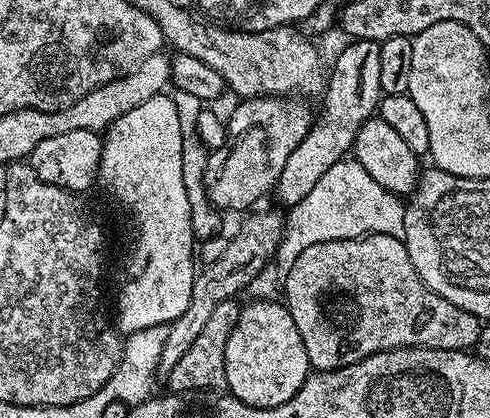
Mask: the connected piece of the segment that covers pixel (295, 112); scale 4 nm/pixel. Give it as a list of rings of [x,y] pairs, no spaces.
[[[288,96],[279,97],[246,97],[238,100],[233,114],[227,118],[227,132],[225,142],[218,149],[212,150],[205,159],[205,194],[207,199],[218,210],[245,209],[253,205],[264,193],[274,192],[279,175],[283,173],[283,166],[291,151],[303,143],[311,124],[309,109],[301,99],[290,99]]]

